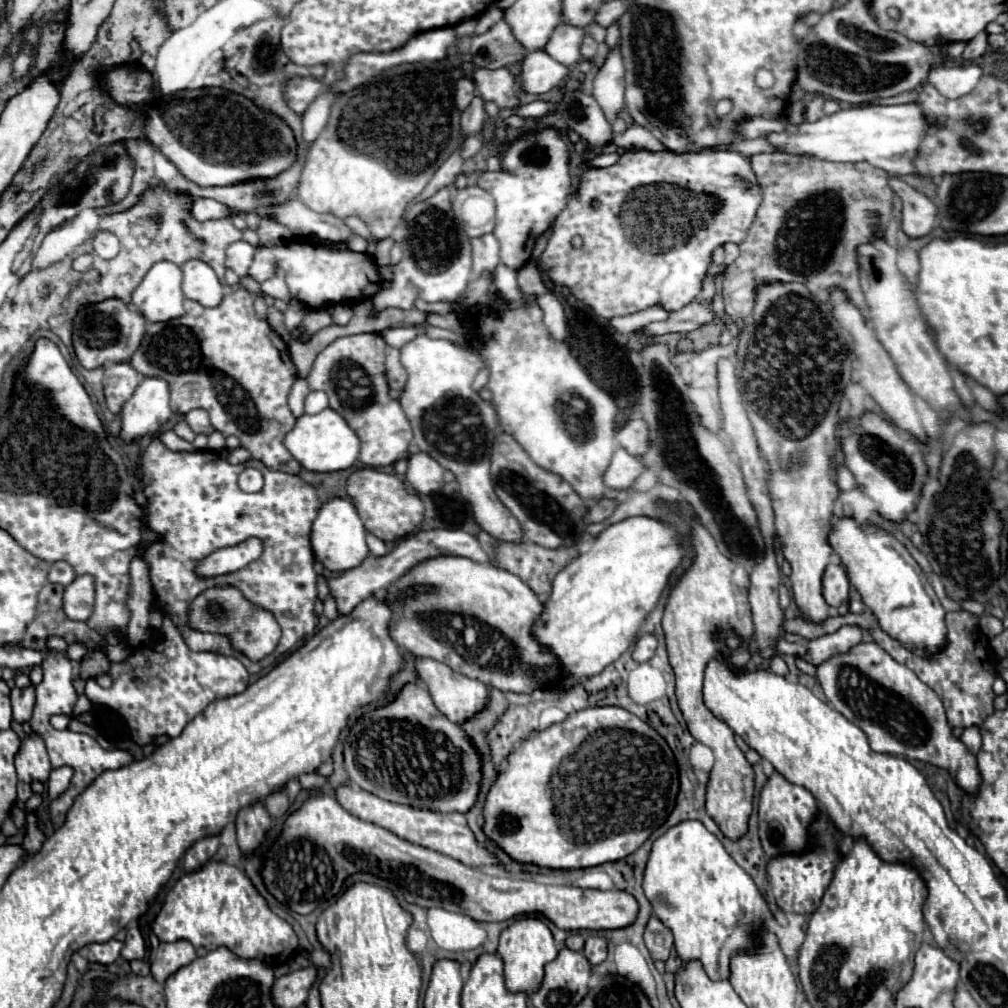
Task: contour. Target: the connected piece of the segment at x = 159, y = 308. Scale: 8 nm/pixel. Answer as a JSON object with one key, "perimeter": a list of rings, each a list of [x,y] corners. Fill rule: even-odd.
{"perimeter":[[[156,262],[132,292],[132,304],[148,322],[168,322],[184,314],[182,270],[174,262]]]}

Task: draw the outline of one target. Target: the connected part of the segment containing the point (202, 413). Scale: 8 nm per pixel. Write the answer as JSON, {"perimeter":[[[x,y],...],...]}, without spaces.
{"perimeter":[[[192,410],[184,416],[184,420],[190,424],[190,428],[196,432],[196,434],[212,434],[214,432],[214,426],[210,424],[210,418],[208,418],[208,412],[206,410]]]}

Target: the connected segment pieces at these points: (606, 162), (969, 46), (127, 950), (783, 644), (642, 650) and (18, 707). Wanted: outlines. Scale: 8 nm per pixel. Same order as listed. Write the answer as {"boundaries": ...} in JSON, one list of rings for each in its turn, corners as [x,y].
{"boundaries":[[[[598,154],[588,164],[594,168],[606,168],[606,166],[612,166],[616,160],[618,160],[618,154]]],[[[980,32],[980,34],[976,34],[976,38],[966,42],[962,58],[964,60],[976,60],[976,58],[980,58],[986,52],[986,48],[988,48],[988,34]]],[[[132,924],[126,930],[126,942],[124,942],[124,948],[122,948],[122,958],[134,960],[134,958],[144,958],[144,954],[146,954],[144,936],[142,936],[140,928],[136,924]]],[[[780,638],[780,640],[778,640],[778,644],[776,644],[776,650],[778,650],[780,654],[785,655],[802,656],[802,654],[806,654],[806,649],[807,649],[806,640],[798,642],[798,644],[790,644],[790,642],[786,642],[784,638]]],[[[644,634],[644,636],[640,636],[640,638],[636,640],[636,646],[634,646],[634,650],[632,650],[632,658],[634,658],[636,662],[648,662],[648,660],[654,656],[656,646],[658,646],[656,636]]],[[[28,686],[26,690],[14,688],[12,690],[12,718],[14,722],[28,722],[32,716],[34,706],[34,686]]]]}

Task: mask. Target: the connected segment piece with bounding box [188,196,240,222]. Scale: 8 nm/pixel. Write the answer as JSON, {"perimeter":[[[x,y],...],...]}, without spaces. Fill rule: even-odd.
{"perimeter":[[[190,196],[188,212],[190,212],[192,218],[196,218],[198,222],[220,220],[220,218],[226,218],[226,216],[240,214],[240,212],[230,210],[230,208],[224,206],[222,202],[216,202],[216,200],[210,200],[210,198],[192,198],[192,196]]]}

